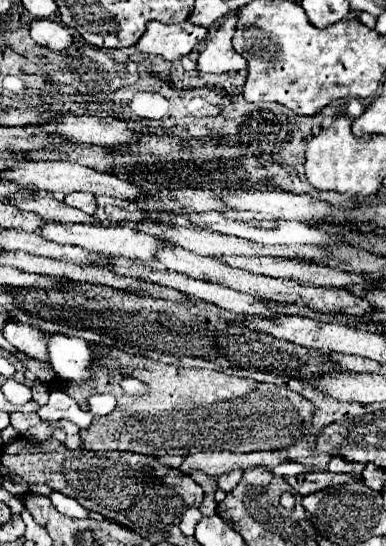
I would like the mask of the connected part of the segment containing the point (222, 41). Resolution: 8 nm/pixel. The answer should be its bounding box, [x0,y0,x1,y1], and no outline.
[197,17,247,73]

